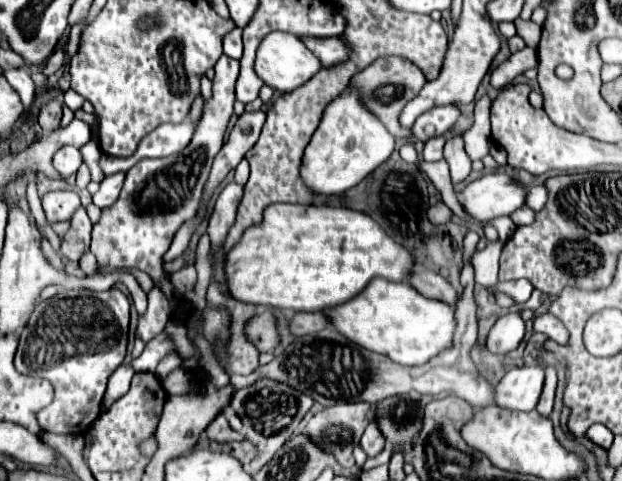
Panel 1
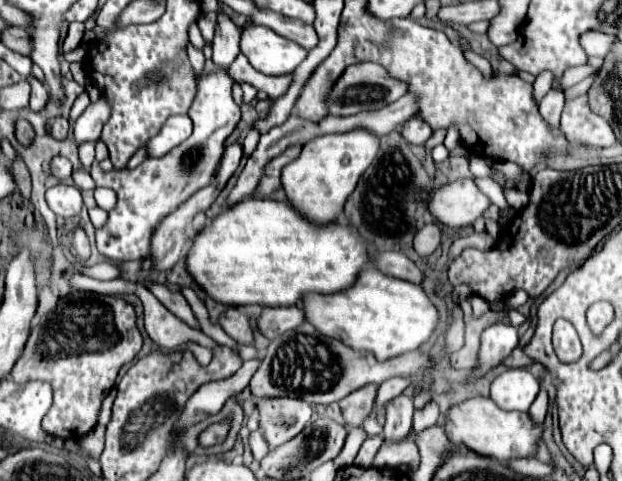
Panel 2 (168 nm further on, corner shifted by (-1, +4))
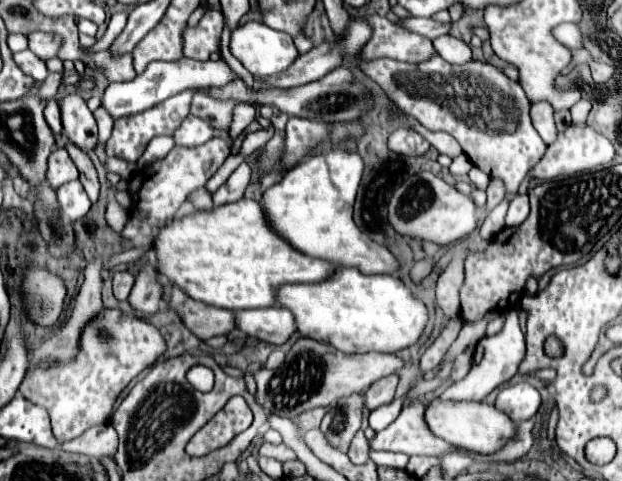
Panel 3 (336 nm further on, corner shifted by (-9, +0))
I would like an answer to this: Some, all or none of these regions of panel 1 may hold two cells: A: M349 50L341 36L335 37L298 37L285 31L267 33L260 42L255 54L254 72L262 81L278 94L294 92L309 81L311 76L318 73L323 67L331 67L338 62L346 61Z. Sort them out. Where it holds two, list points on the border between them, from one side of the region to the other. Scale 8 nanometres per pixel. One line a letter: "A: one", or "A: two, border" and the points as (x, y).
A: two, border (300, 38), (301, 42), (318, 59), (322, 67)

